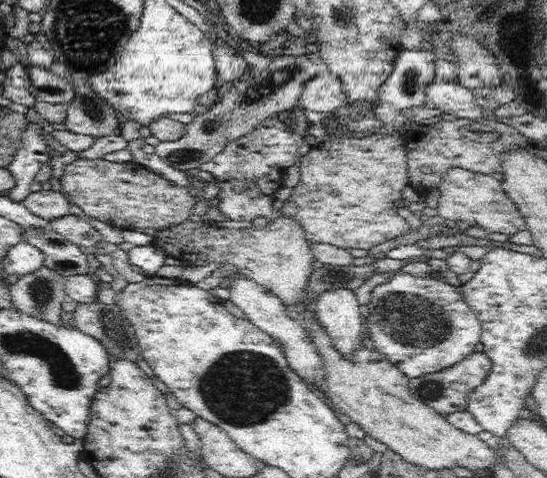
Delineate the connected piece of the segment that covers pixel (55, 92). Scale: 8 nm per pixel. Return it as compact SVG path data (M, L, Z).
M28 66L28 77L31 80L29 92L37 102L48 104L68 104L76 96L72 83L66 78L61 78L50 73L49 70Z

